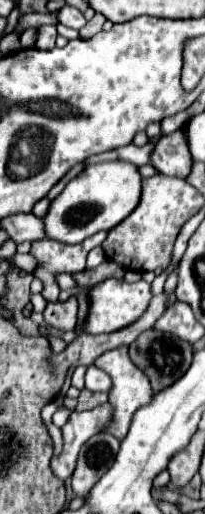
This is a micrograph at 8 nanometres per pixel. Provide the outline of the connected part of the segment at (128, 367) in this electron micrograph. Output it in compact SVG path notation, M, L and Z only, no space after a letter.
M123 345L123 347L117 347L117 349L111 349L111 351L103 353L101 357L97 357L97 359L95 359L95 365L99 365L99 369L103 369L103 371L111 377L111 383L113 383L113 385L111 385L109 397L111 397L111 399L117 399L117 401L125 401L109 401L113 409L115 409L115 415L113 415L115 421L111 423L109 431L111 431L111 435L115 435L115 437L121 441L123 437L127 435L127 429L129 429L129 425L131 425L133 413L135 413L138 408L143 407L143 405L147 405L149 399L153 397L153 391L151 391L151 387L149 387L149 379L131 363L125 345Z

